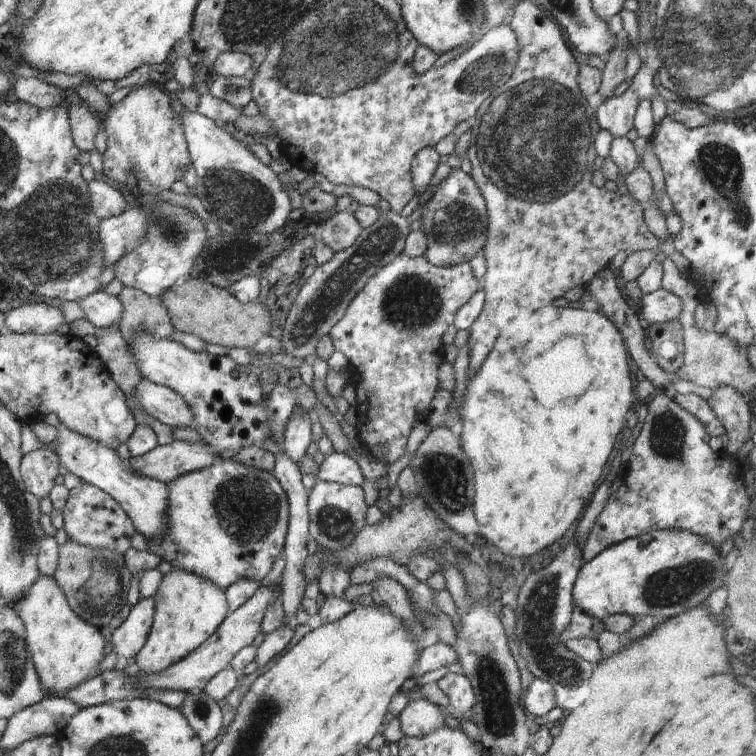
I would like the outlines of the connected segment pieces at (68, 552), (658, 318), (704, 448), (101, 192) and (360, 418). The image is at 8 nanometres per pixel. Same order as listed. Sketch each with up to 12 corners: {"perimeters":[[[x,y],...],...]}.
{"perimeters":[[[70,540],[53,578],[87,623],[108,625],[133,574],[123,556]],[[658,289],[633,305],[650,323],[681,317],[680,298]],[[664,393],[583,544],[745,532],[734,458]],[[99,177],[87,183],[88,202],[100,219],[122,214],[123,194]],[[400,254],[329,336],[357,440],[404,456],[428,422],[442,334],[481,283]]]}

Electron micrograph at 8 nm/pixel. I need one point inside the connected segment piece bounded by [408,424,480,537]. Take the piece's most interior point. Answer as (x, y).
(444, 473)

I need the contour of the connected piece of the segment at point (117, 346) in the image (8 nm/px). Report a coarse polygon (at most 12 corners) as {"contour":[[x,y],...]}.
{"contour":[[119,328],[99,329],[96,352],[124,393],[136,424],[149,426],[159,445],[173,428],[145,413],[135,390],[142,376]]}

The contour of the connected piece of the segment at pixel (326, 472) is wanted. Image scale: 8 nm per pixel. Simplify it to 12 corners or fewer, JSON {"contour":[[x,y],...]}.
{"contour":[[346,453],[325,456],[318,480],[361,487],[362,469]]}

